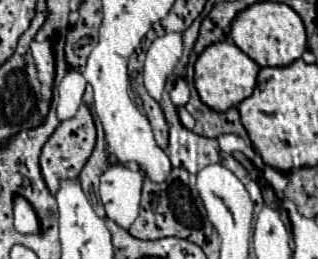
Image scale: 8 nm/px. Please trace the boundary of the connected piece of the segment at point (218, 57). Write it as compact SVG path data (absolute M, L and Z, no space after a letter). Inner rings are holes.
M222 39L218 43L208 45L196 59L194 65L194 85L202 103L210 105L210 109L230 109L230 105L238 105L238 101L250 97L256 85L258 65L242 53L230 39Z

